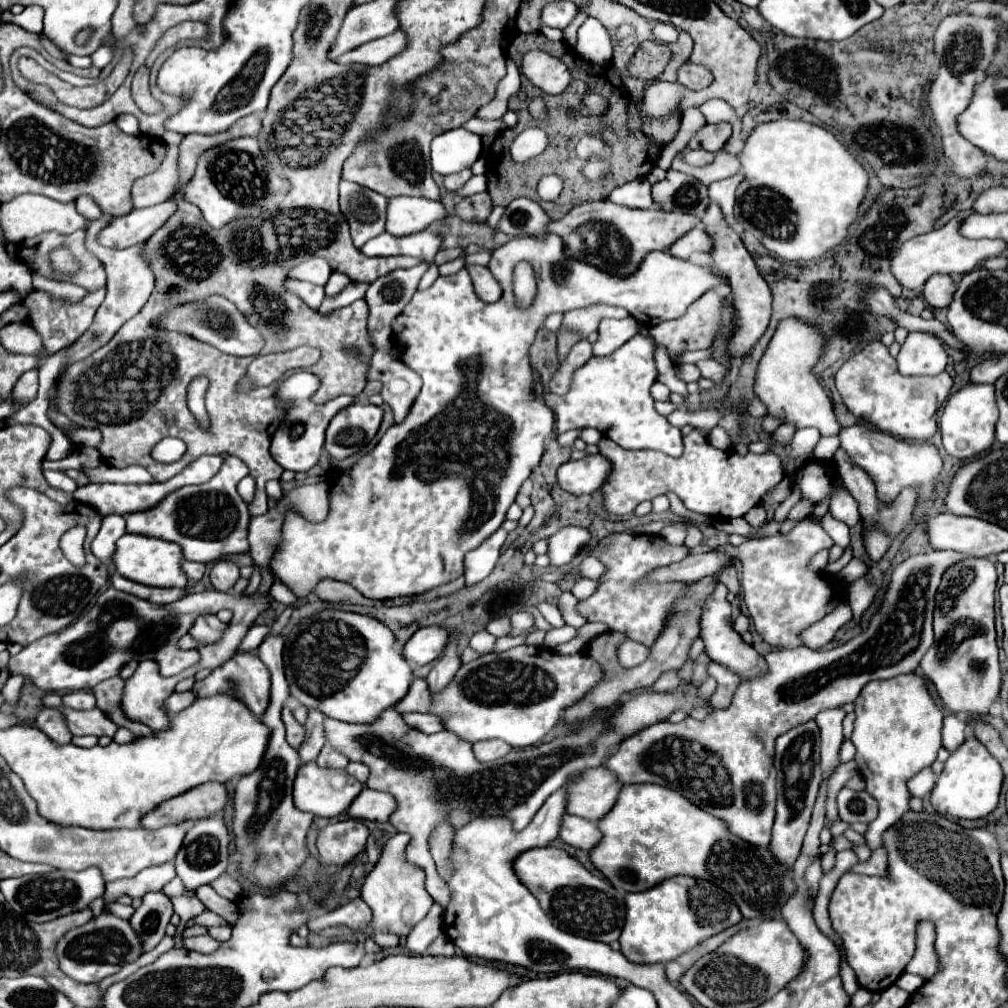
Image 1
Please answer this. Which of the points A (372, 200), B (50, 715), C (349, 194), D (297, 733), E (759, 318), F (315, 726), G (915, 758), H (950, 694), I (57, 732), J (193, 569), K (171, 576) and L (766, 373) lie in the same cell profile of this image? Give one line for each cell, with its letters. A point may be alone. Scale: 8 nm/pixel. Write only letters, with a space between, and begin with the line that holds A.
A C
B I
D
E
F
G
H
J
K
L

